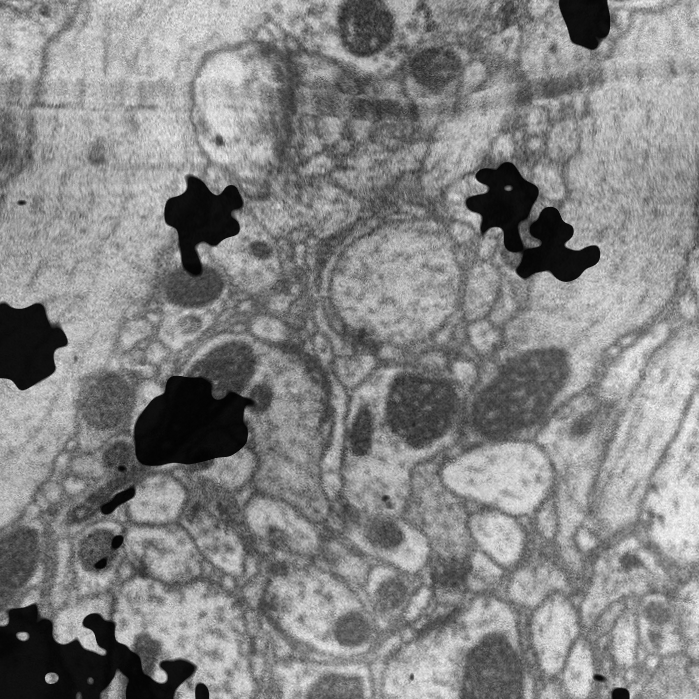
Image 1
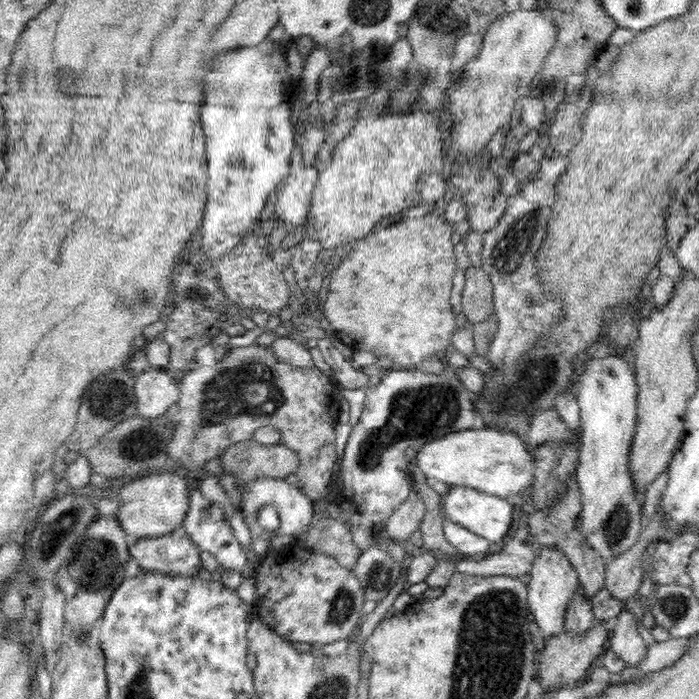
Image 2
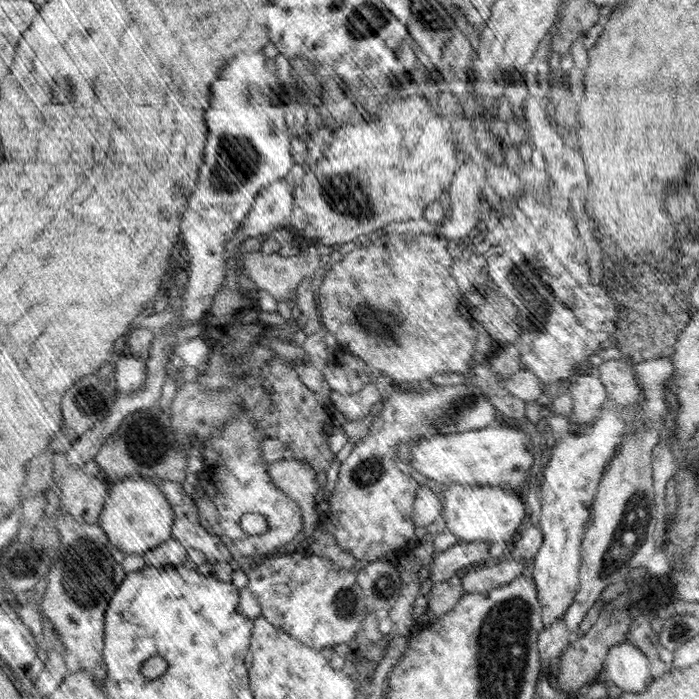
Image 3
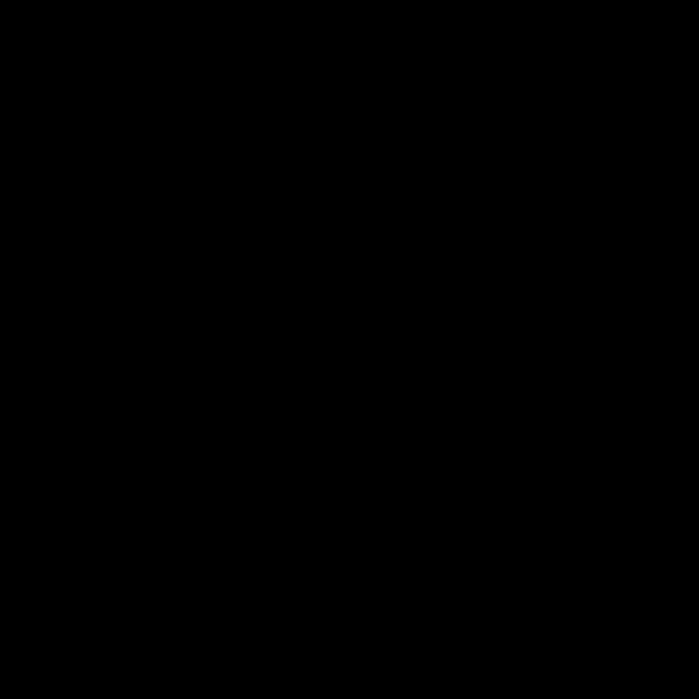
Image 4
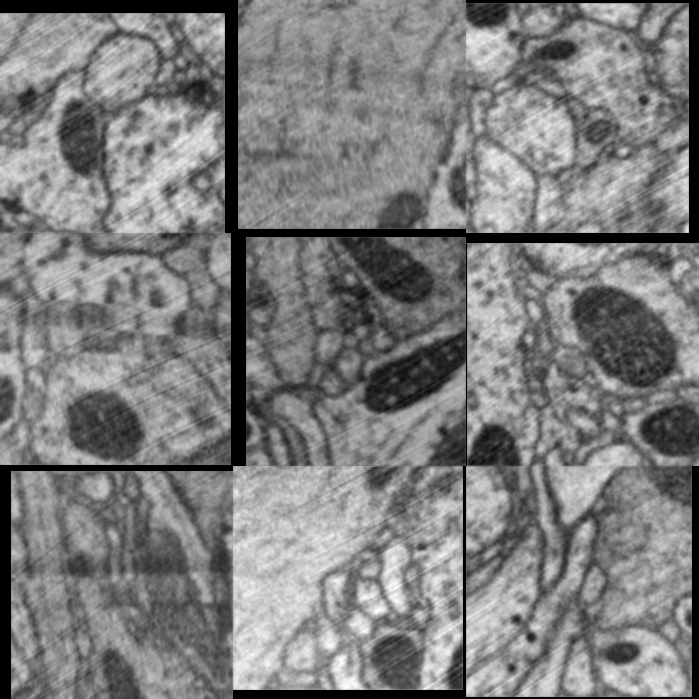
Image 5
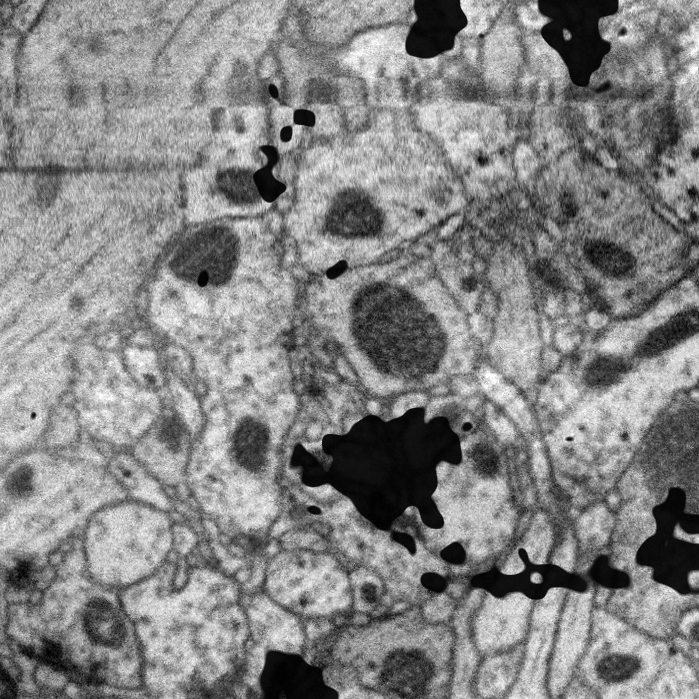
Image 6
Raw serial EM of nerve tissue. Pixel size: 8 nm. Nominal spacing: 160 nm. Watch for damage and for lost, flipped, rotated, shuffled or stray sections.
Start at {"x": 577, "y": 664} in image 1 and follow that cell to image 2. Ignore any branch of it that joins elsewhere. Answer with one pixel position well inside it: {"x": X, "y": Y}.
{"x": 581, "y": 617}

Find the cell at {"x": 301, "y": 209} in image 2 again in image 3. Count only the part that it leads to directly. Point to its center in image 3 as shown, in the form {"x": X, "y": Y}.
{"x": 274, "y": 209}

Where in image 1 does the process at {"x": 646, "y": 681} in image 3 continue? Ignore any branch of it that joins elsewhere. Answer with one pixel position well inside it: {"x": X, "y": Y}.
{"x": 623, "y": 644}

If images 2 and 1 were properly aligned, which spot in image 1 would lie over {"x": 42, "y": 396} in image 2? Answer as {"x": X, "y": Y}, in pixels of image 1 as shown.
{"x": 45, "y": 408}

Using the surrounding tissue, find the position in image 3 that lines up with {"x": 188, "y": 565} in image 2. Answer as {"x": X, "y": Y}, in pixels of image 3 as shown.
{"x": 184, "y": 568}

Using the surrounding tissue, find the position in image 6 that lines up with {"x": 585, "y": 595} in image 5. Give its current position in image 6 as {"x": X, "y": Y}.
{"x": 592, "y": 605}

